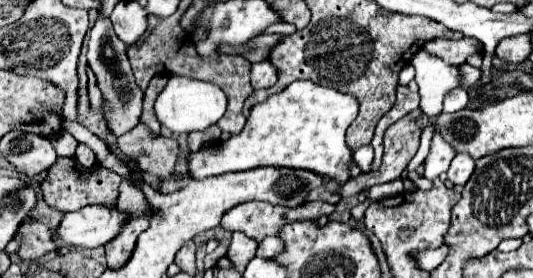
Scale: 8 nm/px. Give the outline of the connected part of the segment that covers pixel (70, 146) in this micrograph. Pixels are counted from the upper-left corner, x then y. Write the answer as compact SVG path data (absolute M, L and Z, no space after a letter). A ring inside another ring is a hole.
M59 134L59 136L55 136L55 140L51 140L51 144L53 144L53 148L57 150L59 156L63 156L63 158L75 156L77 140L71 134Z

